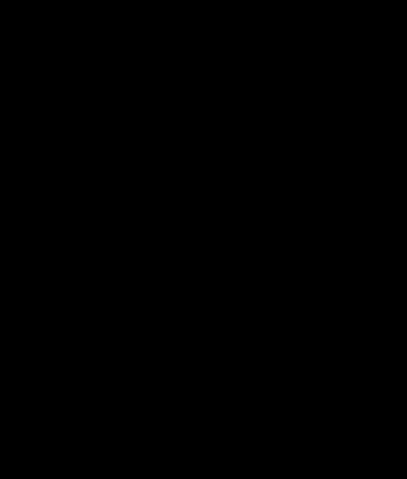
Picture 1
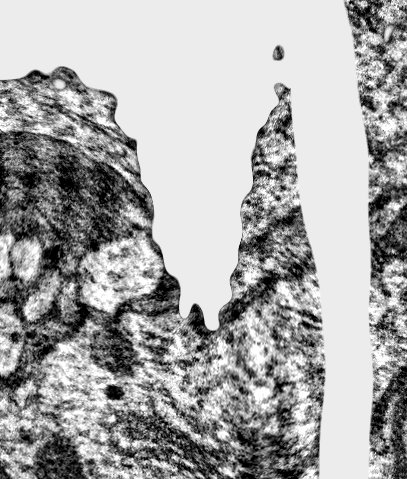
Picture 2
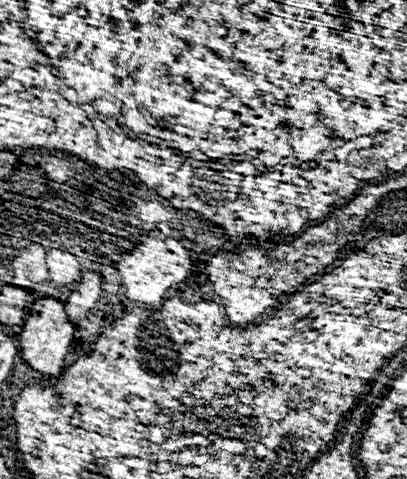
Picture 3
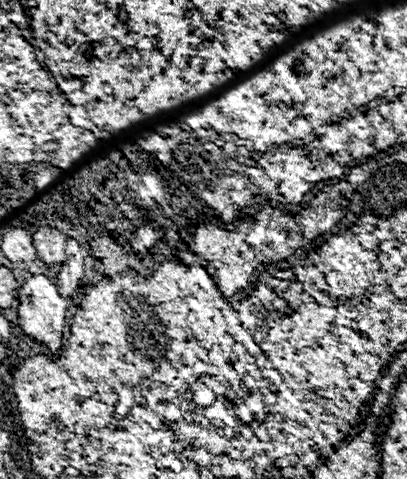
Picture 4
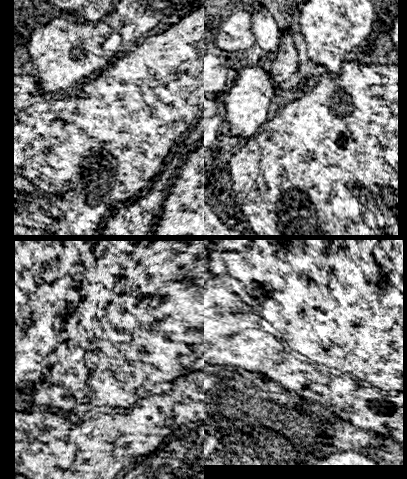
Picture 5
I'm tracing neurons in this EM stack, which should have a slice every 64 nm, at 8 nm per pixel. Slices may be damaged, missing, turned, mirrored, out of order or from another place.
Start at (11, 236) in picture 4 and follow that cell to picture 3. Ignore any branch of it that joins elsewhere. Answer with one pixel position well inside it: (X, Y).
(31, 263)

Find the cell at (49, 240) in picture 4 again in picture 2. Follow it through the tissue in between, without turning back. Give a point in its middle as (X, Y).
(29, 259)

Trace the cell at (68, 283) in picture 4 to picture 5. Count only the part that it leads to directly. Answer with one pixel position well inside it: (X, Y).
(285, 62)

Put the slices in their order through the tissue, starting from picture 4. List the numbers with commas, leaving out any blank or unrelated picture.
4, 3, 2, 5

